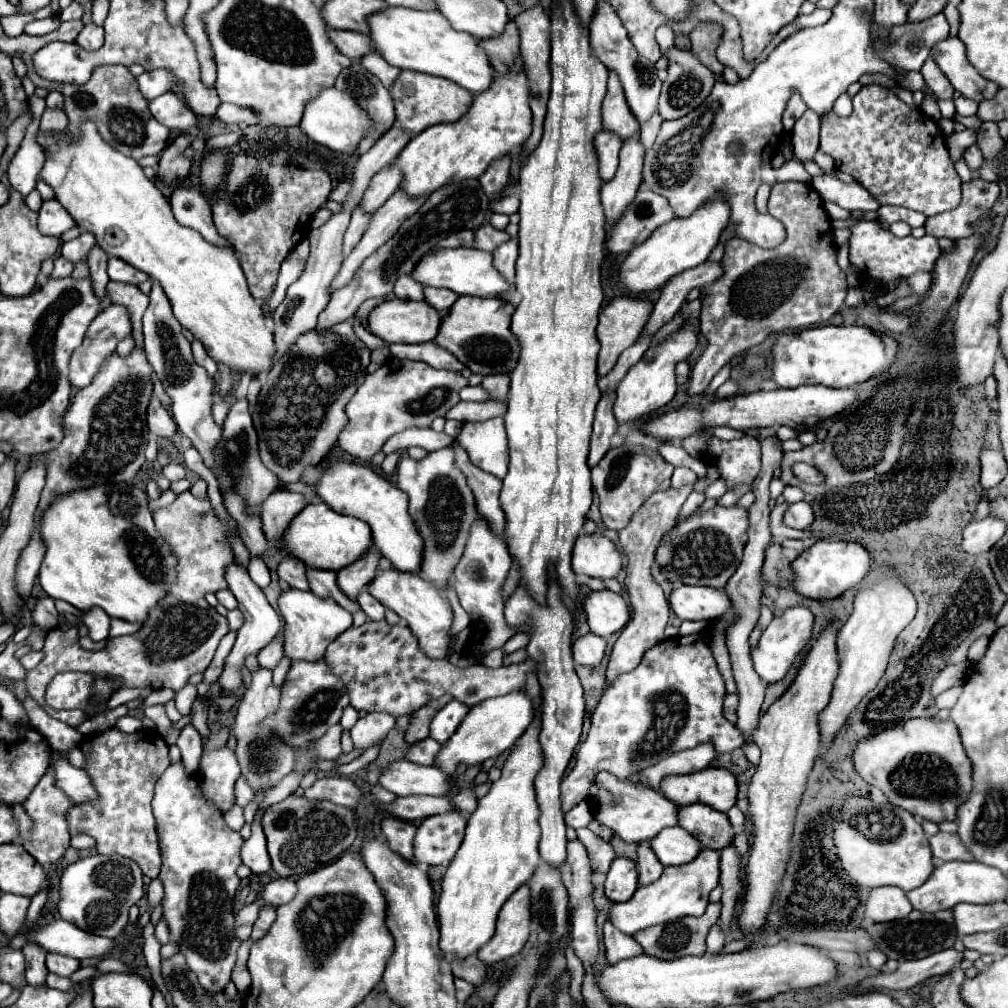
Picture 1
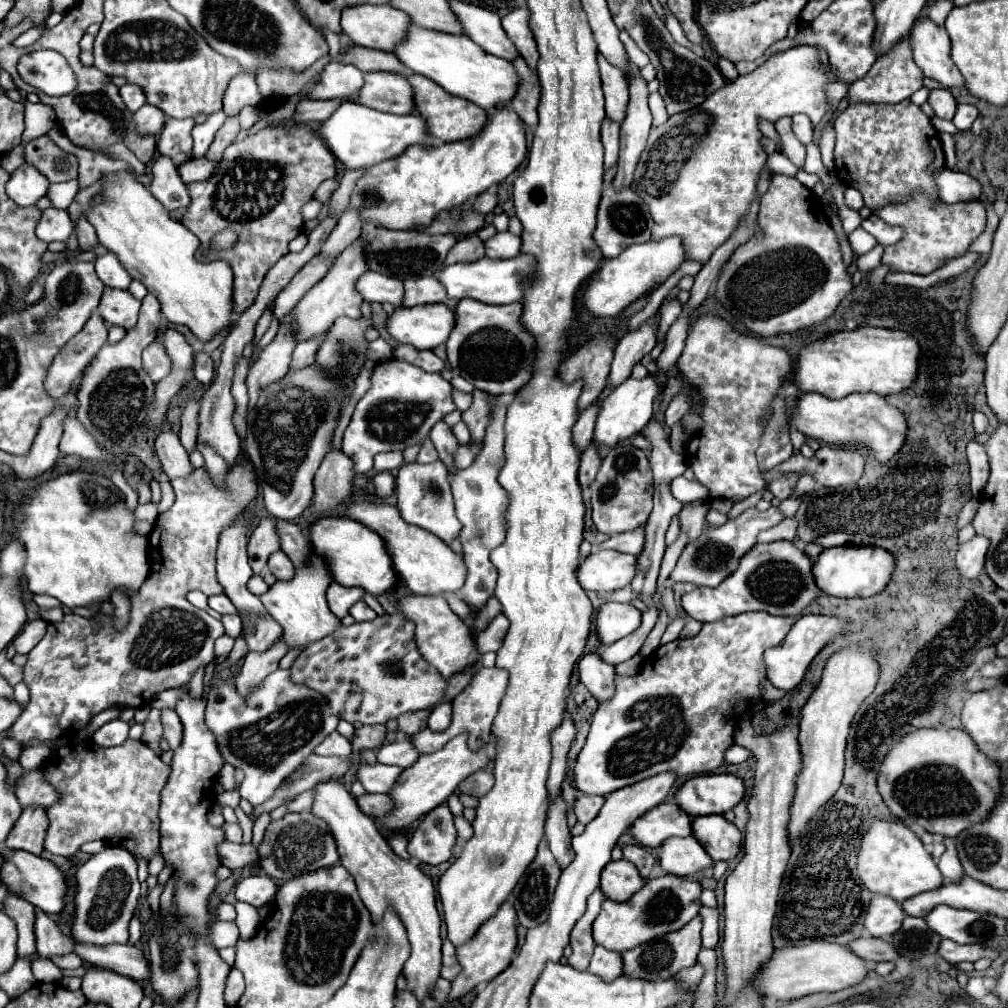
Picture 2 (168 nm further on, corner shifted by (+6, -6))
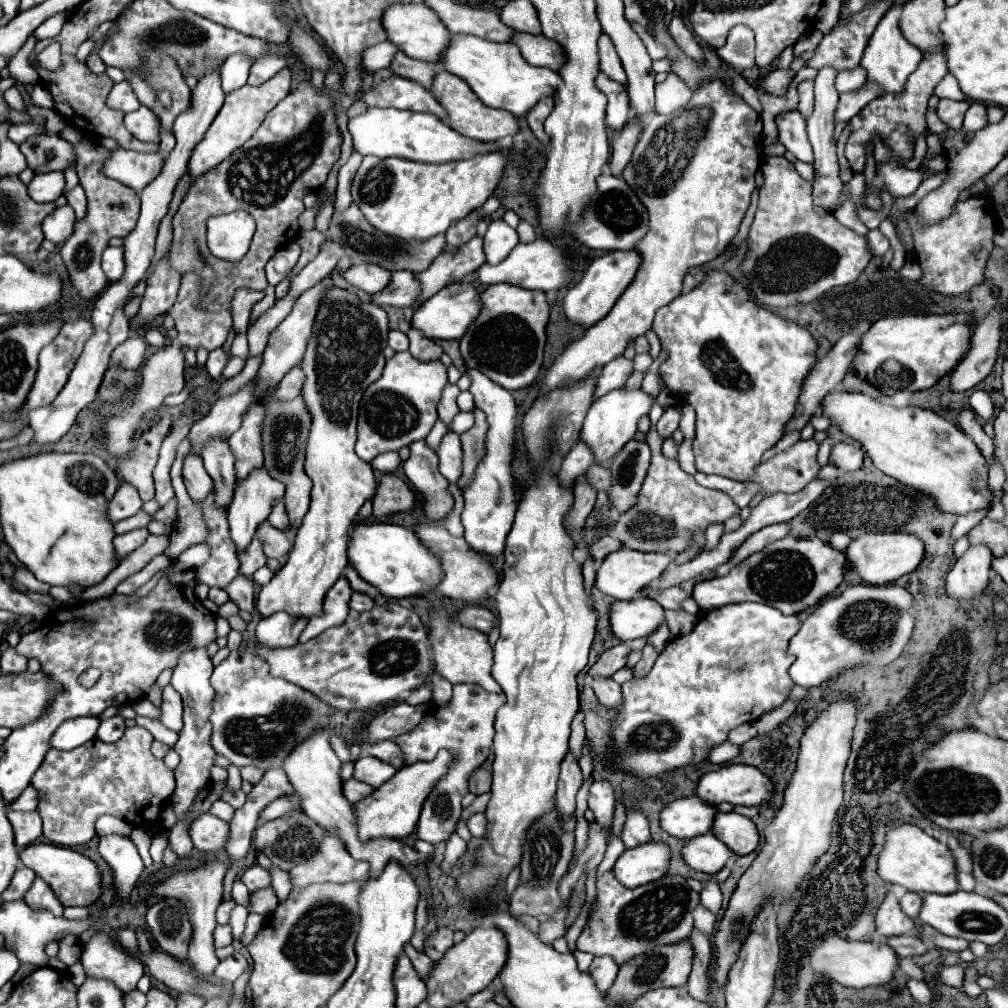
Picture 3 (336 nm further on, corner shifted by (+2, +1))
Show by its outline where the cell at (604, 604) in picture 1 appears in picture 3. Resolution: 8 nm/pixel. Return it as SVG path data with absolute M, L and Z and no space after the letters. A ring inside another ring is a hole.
M642 596L634 598L632 602L618 600L610 606L610 628L622 642L650 636L662 620L664 608L658 602Z

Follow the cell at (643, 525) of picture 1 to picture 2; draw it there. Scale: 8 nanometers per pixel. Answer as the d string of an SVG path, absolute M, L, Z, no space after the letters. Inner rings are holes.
M638 527L638 529L628 531L628 533L612 535L608 541L600 543L600 549L614 549L620 553L638 555L642 551L642 545L644 545L644 527Z

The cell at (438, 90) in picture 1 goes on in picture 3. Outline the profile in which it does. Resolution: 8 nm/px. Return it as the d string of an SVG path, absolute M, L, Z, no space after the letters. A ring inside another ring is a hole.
M438 70L436 72L436 76L432 80L432 86L430 86L430 92L434 94L434 98L448 112L448 126L452 130L456 130L458 134L466 136L466 138L480 140L480 142L496 142L496 140L514 136L518 132L516 116L508 114L506 110L496 110L496 108L490 108L490 106L484 106L476 98L476 94L472 94L470 86L464 80L456 78L454 74L448 74L446 70Z

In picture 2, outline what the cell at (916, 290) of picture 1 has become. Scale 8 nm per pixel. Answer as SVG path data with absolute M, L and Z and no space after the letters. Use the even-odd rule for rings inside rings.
M916 193L916 197L904 205L886 205L884 209L876 209L874 215L888 225L904 229L904 237L896 245L884 249L882 263L890 265L892 271L910 271L918 275L928 275L946 265L946 261L962 257L986 229L986 209L982 201L948 205L944 201L928 201L924 193Z

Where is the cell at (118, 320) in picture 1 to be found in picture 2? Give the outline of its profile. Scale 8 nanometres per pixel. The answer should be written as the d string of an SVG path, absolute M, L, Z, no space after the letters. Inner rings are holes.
M94 313L94 317L86 321L82 331L76 333L76 337L72 337L68 345L64 345L64 349L60 349L60 353L54 357L52 367L48 367L44 379L46 393L50 397L62 399L70 391L74 379L106 343L106 337L108 337L106 321Z

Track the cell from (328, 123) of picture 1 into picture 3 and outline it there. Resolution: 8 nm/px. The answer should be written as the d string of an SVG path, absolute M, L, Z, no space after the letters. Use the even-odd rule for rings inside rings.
M366 108L366 112L348 118L348 132L352 136L352 148L358 154L372 154L378 158L396 156L416 162L450 162L500 148L496 142L478 142L456 134L450 126L446 126L444 120L434 114L396 108Z

